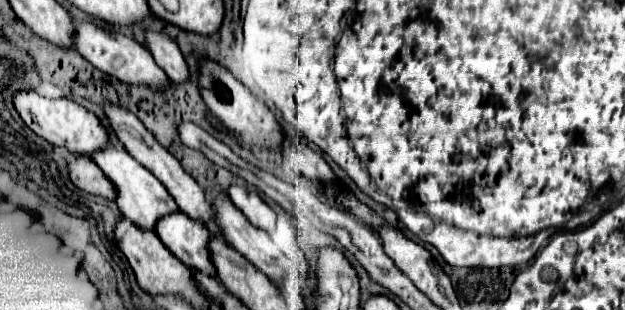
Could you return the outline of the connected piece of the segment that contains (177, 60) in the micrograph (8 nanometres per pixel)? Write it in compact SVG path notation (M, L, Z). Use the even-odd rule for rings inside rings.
M146 30L144 32L144 46L150 50L156 64L168 74L174 82L186 82L188 80L188 66L184 62L184 56L178 48L178 44L164 32Z

